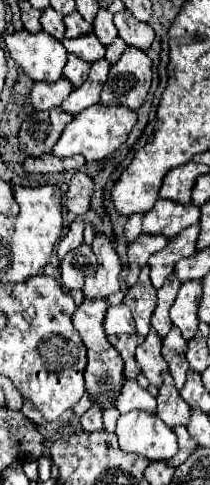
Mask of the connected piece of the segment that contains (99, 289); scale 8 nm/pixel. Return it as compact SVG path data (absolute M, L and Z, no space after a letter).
M96 234L92 242L92 252L98 258L98 270L94 276L86 276L84 294L88 298L106 298L112 292L120 290L118 274L122 272L122 262L116 254L114 244L108 236Z

